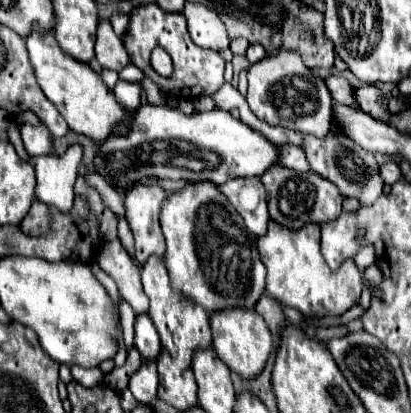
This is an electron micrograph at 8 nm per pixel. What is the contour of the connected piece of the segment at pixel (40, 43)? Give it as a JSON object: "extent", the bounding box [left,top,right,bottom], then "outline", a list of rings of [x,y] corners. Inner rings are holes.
{"extent":[25,30,129,142],"outline":[[[33,30],[29,36],[25,36],[25,44],[37,84],[41,86],[45,96],[57,106],[73,132],[103,142],[103,138],[107,138],[107,134],[111,134],[115,126],[123,126],[123,118],[127,118],[129,112],[121,110],[113,90],[107,88],[99,74],[93,72],[85,62],[79,62],[73,56],[65,54],[57,44],[53,32],[39,34],[39,30]]]}

